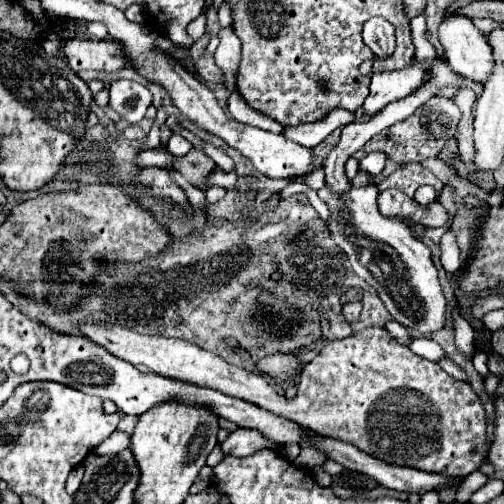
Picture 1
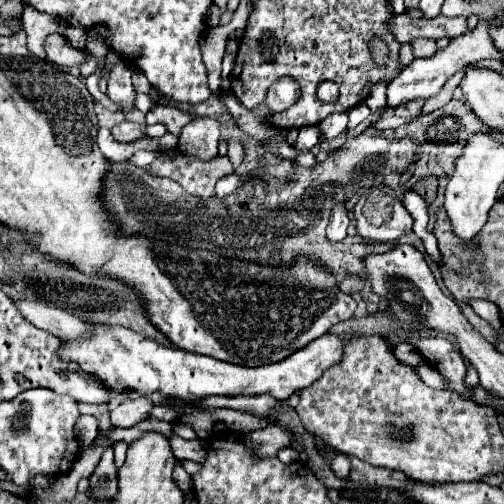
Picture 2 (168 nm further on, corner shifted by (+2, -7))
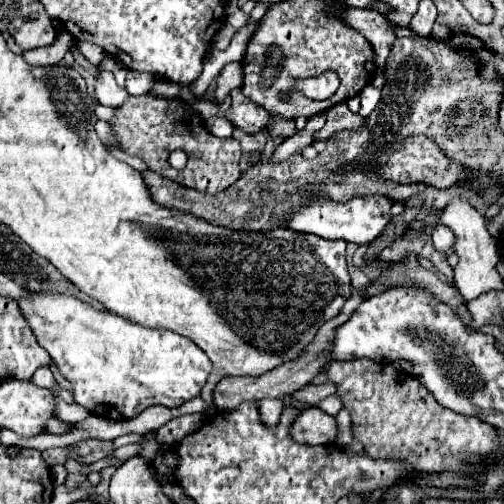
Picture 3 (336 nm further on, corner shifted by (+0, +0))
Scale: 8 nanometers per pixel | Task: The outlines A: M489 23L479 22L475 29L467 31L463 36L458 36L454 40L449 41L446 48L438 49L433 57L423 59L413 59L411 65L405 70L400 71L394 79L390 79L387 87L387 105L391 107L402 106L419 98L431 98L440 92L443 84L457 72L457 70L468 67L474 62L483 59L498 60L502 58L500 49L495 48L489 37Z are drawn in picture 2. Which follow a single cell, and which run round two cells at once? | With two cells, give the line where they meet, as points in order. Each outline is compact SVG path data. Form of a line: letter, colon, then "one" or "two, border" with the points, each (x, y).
A: one

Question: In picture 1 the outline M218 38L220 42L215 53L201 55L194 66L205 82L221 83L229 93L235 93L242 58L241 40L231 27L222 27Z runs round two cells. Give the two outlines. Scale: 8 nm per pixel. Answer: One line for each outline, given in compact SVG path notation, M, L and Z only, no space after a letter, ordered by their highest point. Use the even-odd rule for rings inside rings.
M222 27L218 33L219 46L214 60L220 69L223 86L229 93L237 92L237 76L242 58L242 44L231 27Z
M205 53L205 55L201 55L194 66L197 67L196 72L199 73L200 77L203 77L205 82L223 84L222 74L215 64L214 54Z

